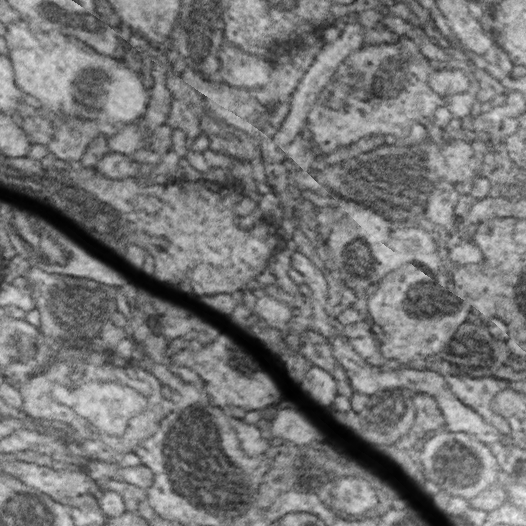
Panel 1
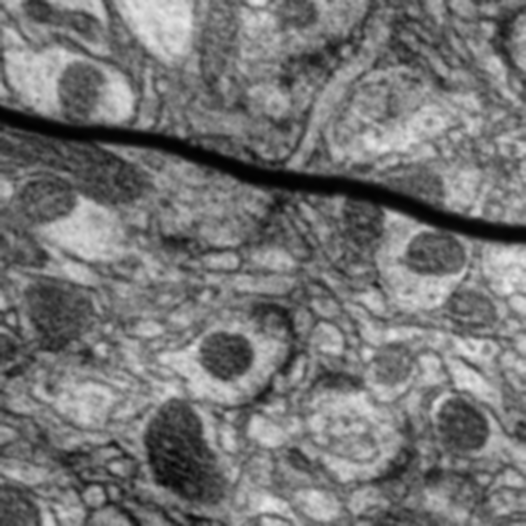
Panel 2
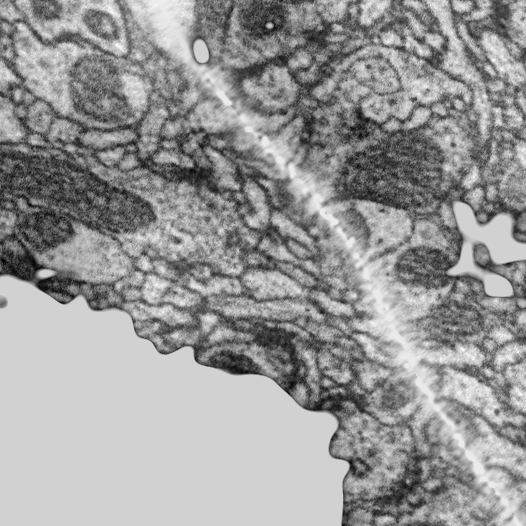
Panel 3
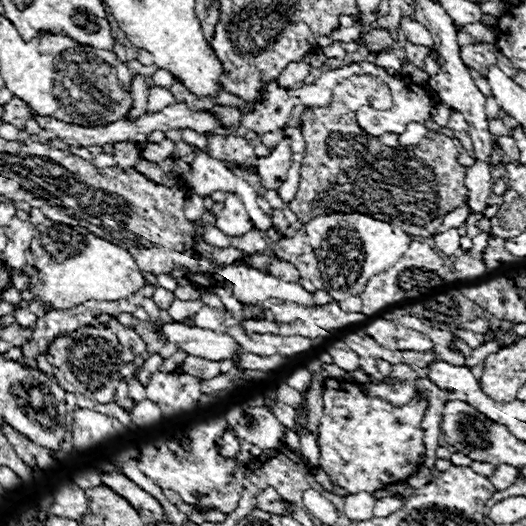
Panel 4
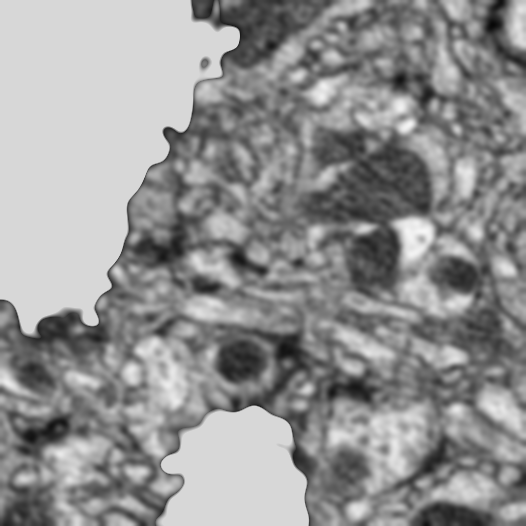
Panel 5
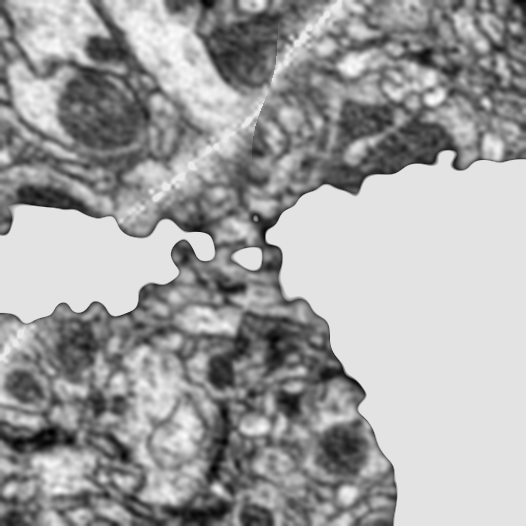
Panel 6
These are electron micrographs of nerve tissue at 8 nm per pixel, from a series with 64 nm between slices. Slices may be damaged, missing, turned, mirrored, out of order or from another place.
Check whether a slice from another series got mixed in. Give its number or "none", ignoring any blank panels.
none

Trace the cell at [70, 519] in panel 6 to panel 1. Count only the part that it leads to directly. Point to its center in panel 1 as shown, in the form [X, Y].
[111, 503]

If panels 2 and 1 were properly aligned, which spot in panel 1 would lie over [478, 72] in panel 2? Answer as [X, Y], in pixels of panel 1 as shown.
[465, 52]

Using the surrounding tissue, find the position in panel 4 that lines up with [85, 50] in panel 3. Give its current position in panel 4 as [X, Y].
[63, 41]

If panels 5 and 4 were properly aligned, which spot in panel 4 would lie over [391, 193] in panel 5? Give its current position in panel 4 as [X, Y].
[397, 196]

